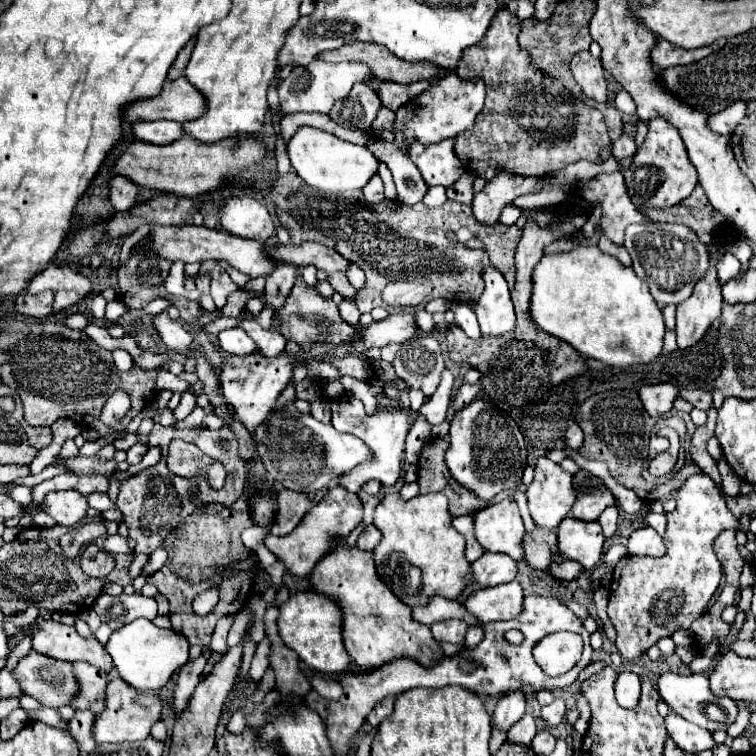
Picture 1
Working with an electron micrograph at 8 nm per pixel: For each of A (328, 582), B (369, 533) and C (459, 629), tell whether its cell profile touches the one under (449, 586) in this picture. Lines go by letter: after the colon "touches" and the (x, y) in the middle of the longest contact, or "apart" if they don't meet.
A: touches (386, 584)
B: touches (381, 535)
C: apart

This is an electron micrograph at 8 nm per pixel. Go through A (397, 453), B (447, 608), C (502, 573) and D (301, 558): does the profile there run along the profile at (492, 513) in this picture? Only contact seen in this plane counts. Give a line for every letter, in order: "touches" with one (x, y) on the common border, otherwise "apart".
A: apart
B: apart
C: touches (502, 552)
D: apart

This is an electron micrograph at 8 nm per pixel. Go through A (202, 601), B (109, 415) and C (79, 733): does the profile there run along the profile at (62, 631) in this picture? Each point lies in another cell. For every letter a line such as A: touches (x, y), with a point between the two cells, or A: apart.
A: apart
B: apart
C: apart

